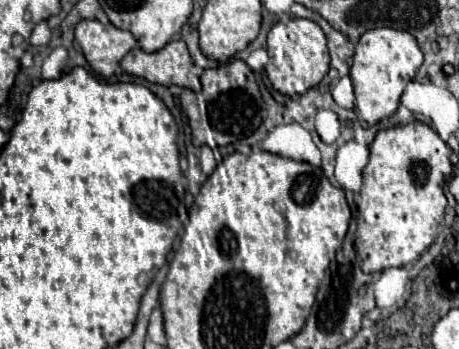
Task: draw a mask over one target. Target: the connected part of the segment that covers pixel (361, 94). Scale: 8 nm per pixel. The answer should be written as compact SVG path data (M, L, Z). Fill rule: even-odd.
M374 28L360 36L352 56L350 78L356 94L356 110L368 126L374 126L384 116L396 112L404 86L414 78L422 64L422 50L410 32L394 28Z

